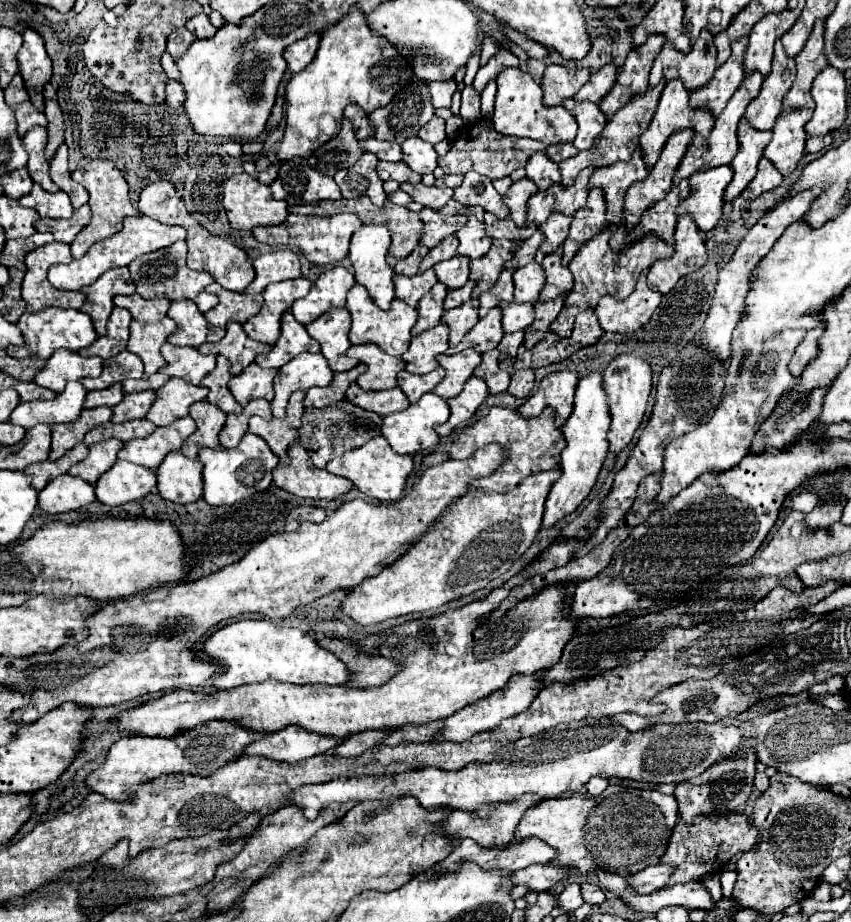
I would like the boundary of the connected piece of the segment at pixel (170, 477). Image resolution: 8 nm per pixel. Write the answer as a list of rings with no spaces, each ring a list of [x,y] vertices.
[[[171,452],[157,468],[157,492],[163,500],[191,504],[203,496],[203,464]]]

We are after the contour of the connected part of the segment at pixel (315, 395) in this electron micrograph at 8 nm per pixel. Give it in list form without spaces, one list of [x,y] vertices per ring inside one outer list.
[[[359,364],[359,366],[355,366],[355,368],[347,370],[347,372],[335,374],[329,386],[307,390],[303,406],[305,408],[327,408],[327,406],[343,400],[345,398],[345,390],[349,388],[349,384],[353,384],[365,370],[367,370],[367,366]]]

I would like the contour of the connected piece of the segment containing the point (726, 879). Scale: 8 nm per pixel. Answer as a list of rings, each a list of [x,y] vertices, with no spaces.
[[[725,870],[725,872],[721,874],[721,888],[723,888],[723,896],[725,896],[725,898],[729,898],[729,896],[731,896],[735,882],[737,882],[737,872]]]

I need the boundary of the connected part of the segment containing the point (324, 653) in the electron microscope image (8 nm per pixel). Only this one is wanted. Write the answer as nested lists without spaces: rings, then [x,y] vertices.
[[[241,620],[227,624],[203,644],[203,654],[221,664],[225,670],[213,677],[213,683],[219,690],[229,690],[243,684],[261,684],[265,680],[341,686],[351,678],[351,670],[347,670],[347,666],[333,652],[319,646],[313,634],[297,628],[275,626],[269,620]]]

